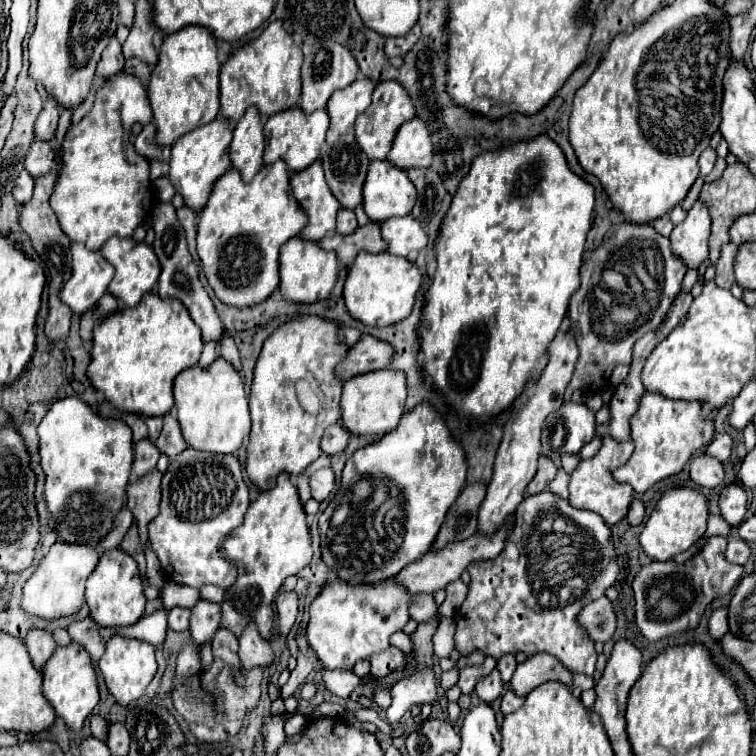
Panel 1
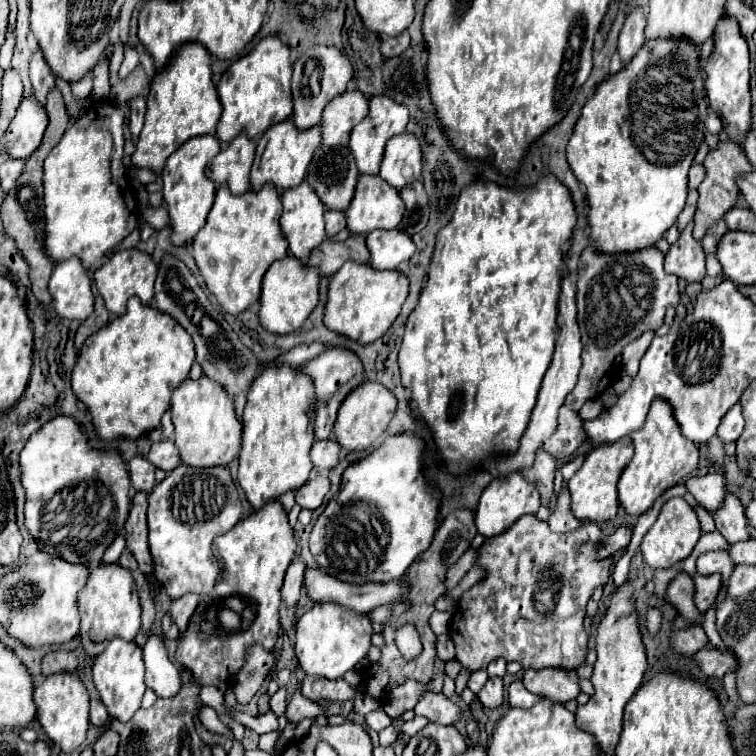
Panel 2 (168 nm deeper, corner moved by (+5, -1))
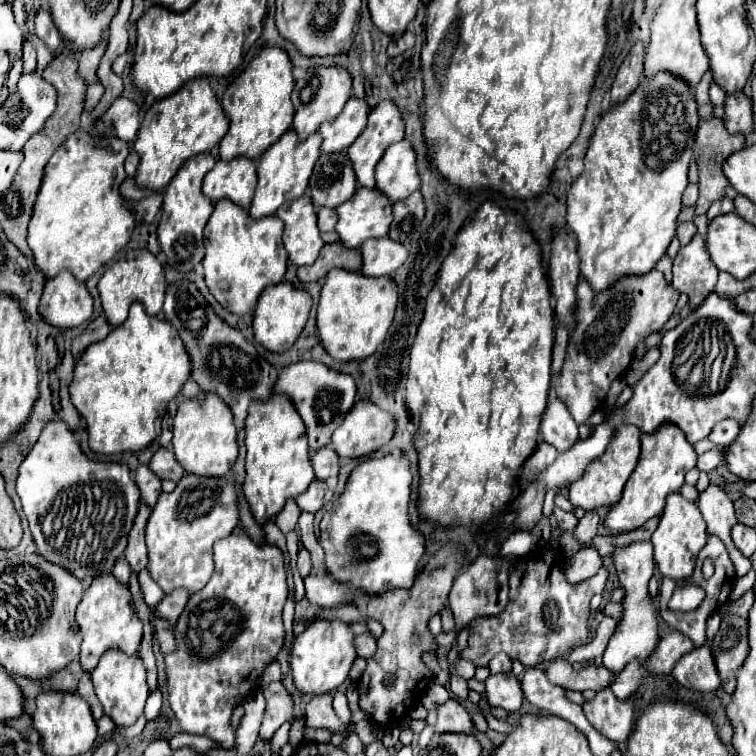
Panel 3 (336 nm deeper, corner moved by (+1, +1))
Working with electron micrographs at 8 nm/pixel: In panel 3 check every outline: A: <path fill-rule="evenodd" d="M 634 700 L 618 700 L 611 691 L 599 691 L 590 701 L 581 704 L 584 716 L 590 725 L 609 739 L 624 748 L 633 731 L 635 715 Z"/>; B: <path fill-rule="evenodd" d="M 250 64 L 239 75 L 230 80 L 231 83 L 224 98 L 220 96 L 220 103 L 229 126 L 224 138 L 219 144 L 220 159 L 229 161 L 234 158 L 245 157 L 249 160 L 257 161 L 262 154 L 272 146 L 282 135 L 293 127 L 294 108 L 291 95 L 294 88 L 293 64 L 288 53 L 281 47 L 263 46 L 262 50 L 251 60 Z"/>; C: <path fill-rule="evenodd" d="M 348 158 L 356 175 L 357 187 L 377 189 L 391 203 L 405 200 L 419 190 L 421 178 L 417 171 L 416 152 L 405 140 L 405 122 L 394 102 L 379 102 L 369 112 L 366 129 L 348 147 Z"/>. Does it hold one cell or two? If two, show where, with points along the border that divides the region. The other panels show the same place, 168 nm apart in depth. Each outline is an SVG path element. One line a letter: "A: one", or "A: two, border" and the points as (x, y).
A: one
B: one
C: two, border (404, 139), (391, 144), (377, 161), (374, 171), (375, 188)

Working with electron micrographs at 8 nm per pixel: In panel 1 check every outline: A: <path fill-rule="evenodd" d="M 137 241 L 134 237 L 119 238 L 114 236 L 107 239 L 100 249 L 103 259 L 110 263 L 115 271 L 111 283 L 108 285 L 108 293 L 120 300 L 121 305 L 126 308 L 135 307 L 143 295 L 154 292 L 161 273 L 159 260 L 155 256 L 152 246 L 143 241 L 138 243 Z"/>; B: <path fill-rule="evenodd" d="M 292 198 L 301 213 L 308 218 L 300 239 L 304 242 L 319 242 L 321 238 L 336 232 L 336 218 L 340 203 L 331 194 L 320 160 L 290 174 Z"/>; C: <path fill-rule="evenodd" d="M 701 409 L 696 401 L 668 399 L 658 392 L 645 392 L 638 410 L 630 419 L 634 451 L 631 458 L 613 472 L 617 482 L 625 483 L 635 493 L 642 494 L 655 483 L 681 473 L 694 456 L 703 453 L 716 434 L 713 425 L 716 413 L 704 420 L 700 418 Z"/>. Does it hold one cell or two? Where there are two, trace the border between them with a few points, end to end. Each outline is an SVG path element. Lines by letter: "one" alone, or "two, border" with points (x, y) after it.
A: one
B: one
C: one

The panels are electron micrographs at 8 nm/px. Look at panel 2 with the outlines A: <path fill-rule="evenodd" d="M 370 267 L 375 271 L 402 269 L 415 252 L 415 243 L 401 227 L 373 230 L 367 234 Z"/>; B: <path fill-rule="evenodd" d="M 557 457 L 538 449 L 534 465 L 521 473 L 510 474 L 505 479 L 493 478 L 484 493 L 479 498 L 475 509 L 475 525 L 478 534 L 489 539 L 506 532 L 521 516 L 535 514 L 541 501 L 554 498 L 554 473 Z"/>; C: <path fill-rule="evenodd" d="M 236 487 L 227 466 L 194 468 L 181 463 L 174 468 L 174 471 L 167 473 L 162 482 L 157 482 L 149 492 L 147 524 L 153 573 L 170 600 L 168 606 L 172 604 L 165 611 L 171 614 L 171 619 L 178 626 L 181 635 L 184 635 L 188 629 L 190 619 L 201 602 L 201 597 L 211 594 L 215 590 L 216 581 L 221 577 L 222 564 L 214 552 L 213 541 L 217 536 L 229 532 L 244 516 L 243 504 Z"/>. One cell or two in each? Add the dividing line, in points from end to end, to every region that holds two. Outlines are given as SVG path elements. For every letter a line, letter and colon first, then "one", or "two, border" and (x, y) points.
A: one
B: two, border (521, 472), (521, 475), (535, 487), (541, 500)
C: two, border (200, 597), (194, 593), (186, 593), (170, 600)

